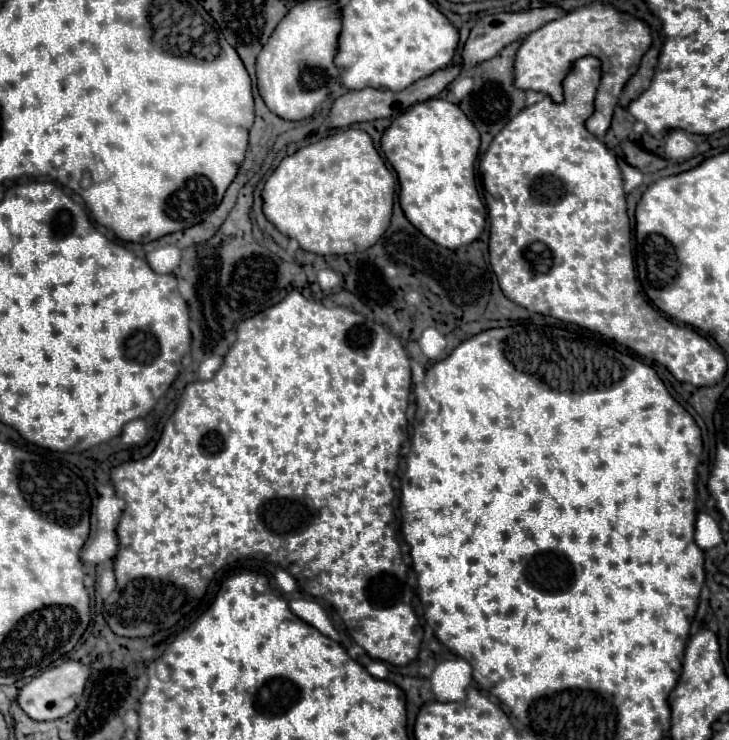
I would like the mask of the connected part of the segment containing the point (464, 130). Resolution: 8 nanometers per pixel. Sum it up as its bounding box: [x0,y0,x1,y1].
[380,98,486,248]

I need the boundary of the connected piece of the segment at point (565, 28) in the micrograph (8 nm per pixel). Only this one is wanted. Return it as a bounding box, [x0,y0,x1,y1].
[514,2,650,138]

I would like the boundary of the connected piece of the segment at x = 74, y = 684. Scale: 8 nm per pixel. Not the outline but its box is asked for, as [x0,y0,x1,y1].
[16,660,90,722]

